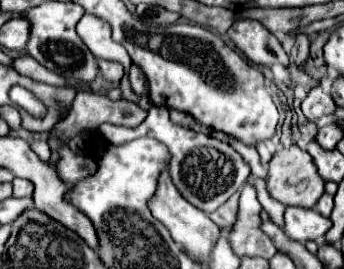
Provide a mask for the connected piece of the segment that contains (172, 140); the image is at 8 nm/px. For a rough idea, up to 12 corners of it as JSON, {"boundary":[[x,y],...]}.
{"boundary":[[150,107],[142,125],[104,123],[110,143],[154,137],[172,155],[170,177],[204,213],[250,175],[226,141],[172,123]]}

